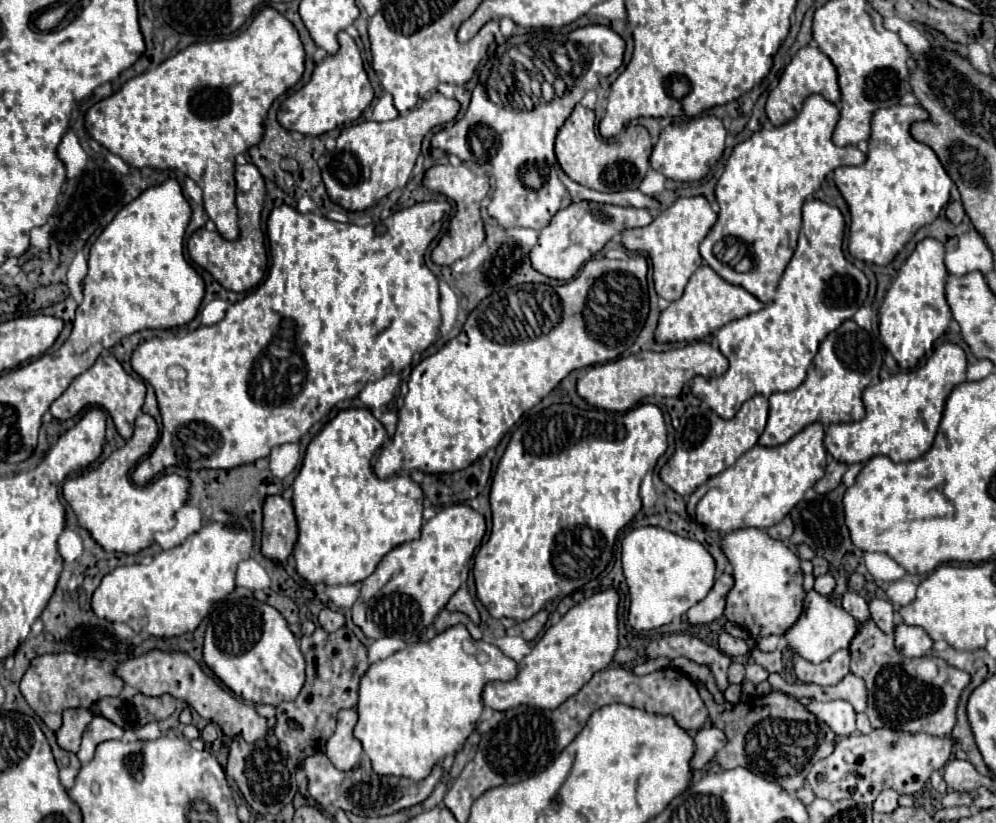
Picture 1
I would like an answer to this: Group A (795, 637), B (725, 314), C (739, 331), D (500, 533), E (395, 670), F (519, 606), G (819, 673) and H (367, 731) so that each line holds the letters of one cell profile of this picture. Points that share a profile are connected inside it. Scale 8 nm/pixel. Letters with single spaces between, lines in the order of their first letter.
A
B
C
D F
E H
G

